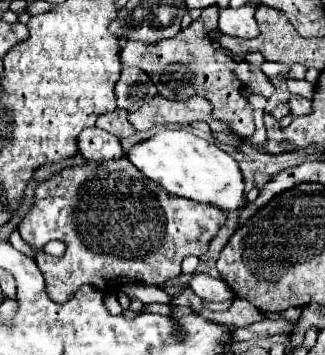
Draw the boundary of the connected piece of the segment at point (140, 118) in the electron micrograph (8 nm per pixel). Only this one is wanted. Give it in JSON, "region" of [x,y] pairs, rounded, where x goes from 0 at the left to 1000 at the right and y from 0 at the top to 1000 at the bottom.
{"region":[[[498,270],[468,276],[437,299],[437,310],[400,315],[394,338],[418,366],[455,366],[474,349],[591,349],[628,338],[665,372],[702,372],[683,344],[646,332],[646,287],[622,270],[591,270],[578,282],[511,282]]]}

